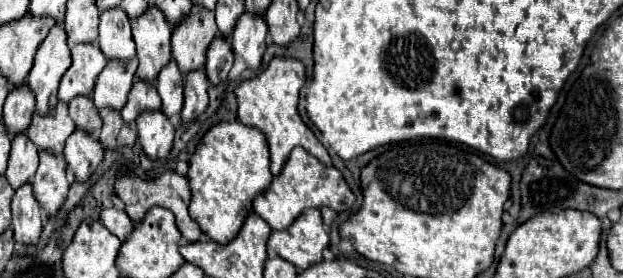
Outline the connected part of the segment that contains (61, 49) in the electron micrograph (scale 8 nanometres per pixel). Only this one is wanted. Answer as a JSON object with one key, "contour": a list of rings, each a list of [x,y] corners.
{"contour":[[[53,26],[39,46],[35,64],[27,76],[27,84],[35,94],[39,114],[47,114],[55,108],[59,80],[69,66],[71,54],[67,46],[67,34],[63,32],[63,26]]]}

